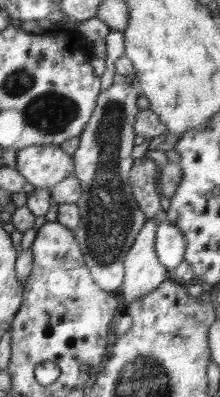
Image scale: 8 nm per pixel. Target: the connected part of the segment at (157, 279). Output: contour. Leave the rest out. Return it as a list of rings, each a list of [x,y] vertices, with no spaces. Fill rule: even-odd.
[[[159,217],[147,219],[142,232],[136,236],[134,246],[127,252],[126,277],[123,279],[123,286],[118,290],[125,306],[150,294],[170,278],[170,273],[155,251],[155,235],[160,221]]]

